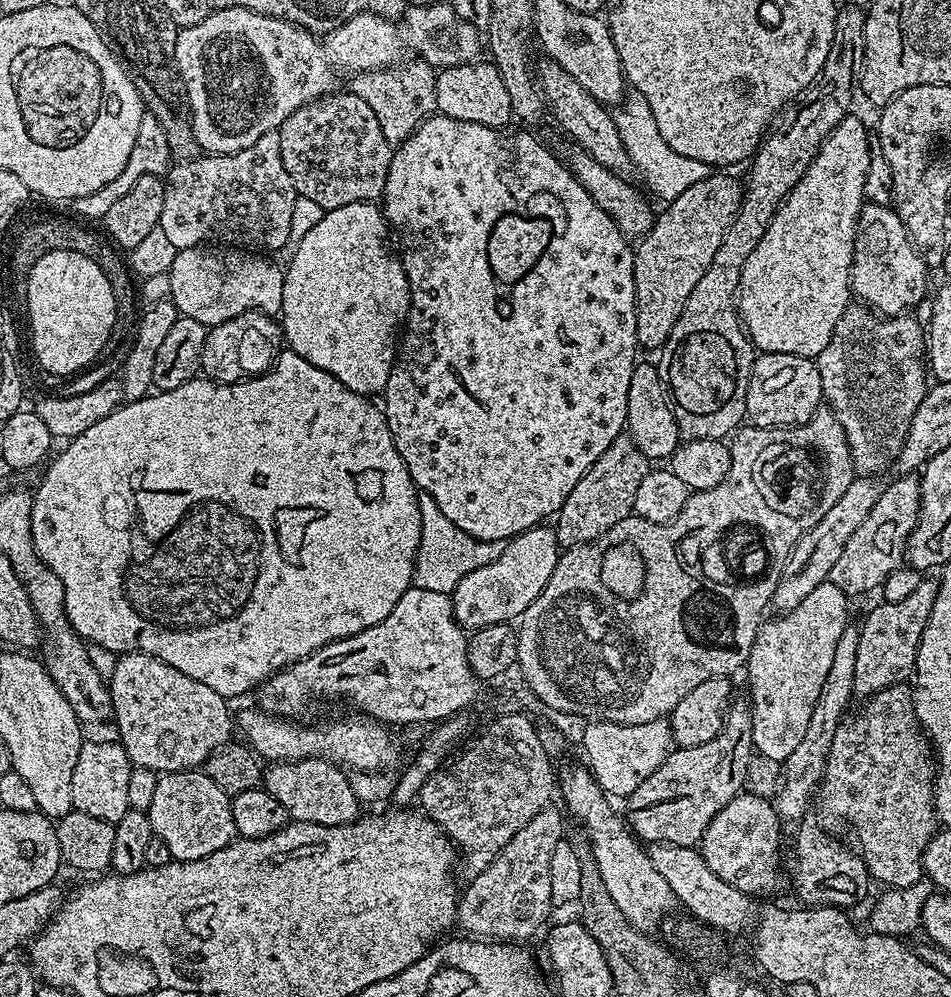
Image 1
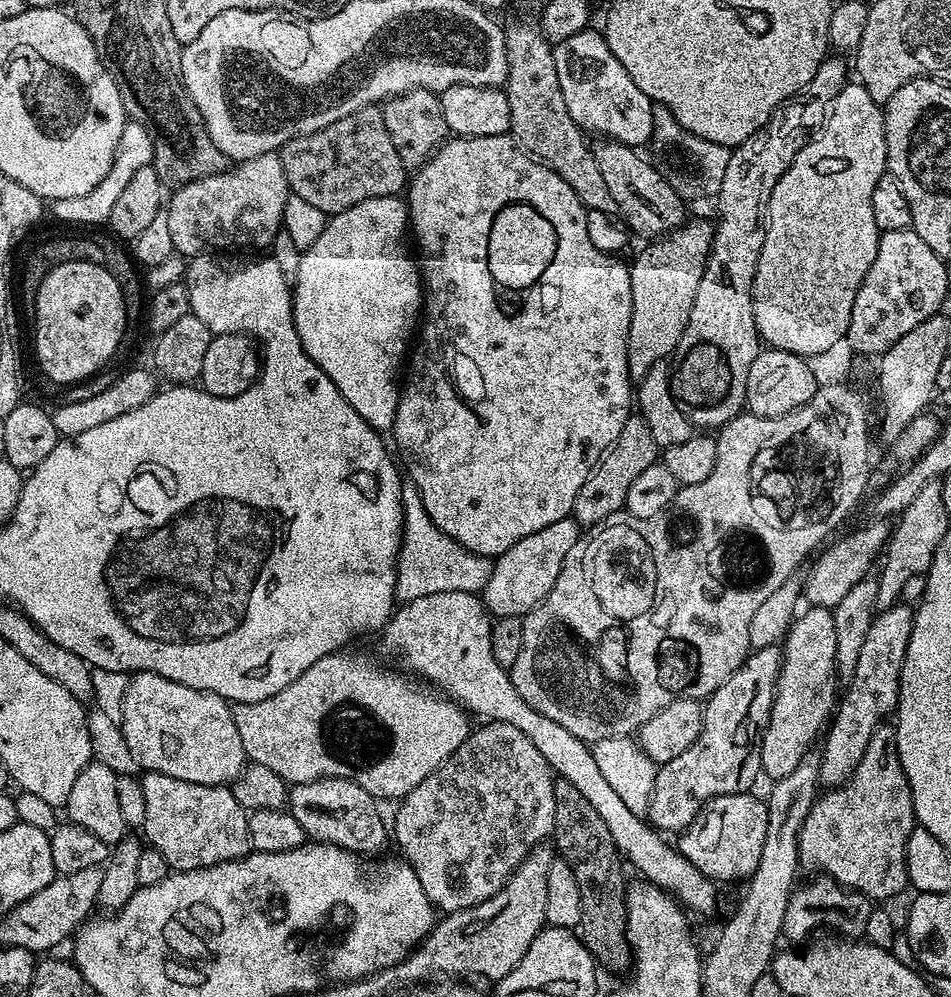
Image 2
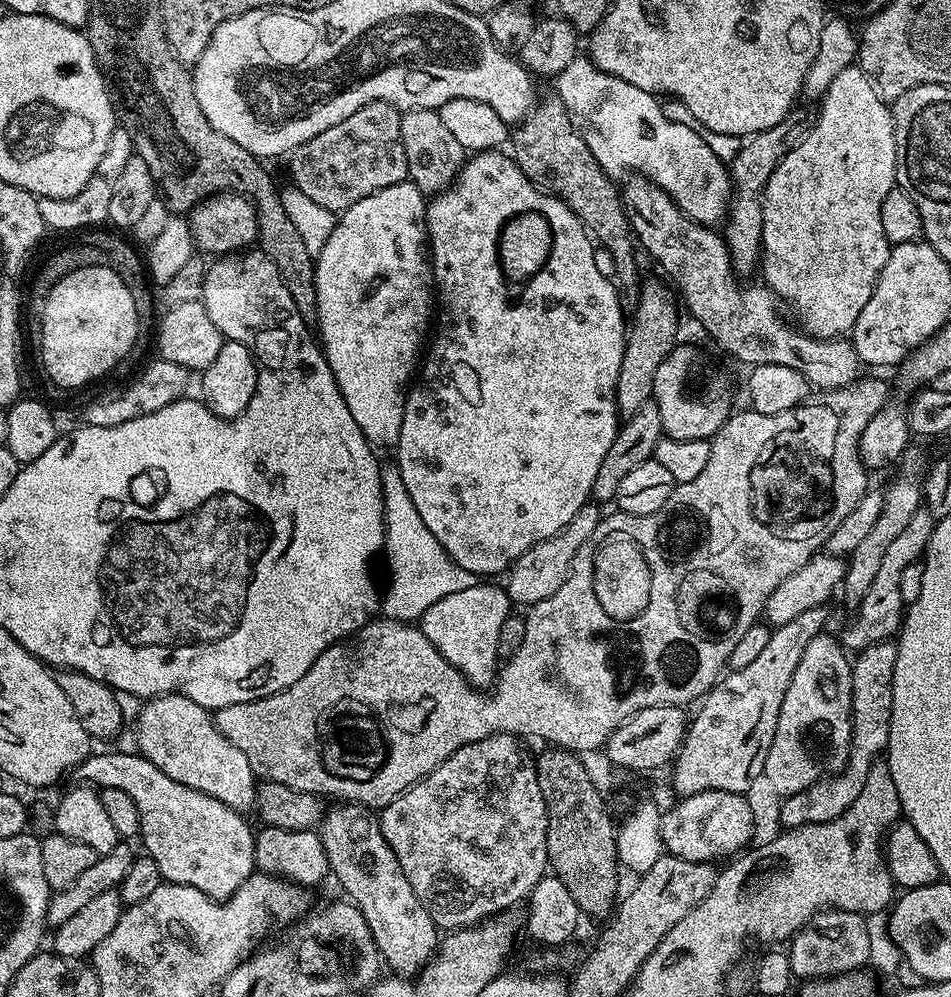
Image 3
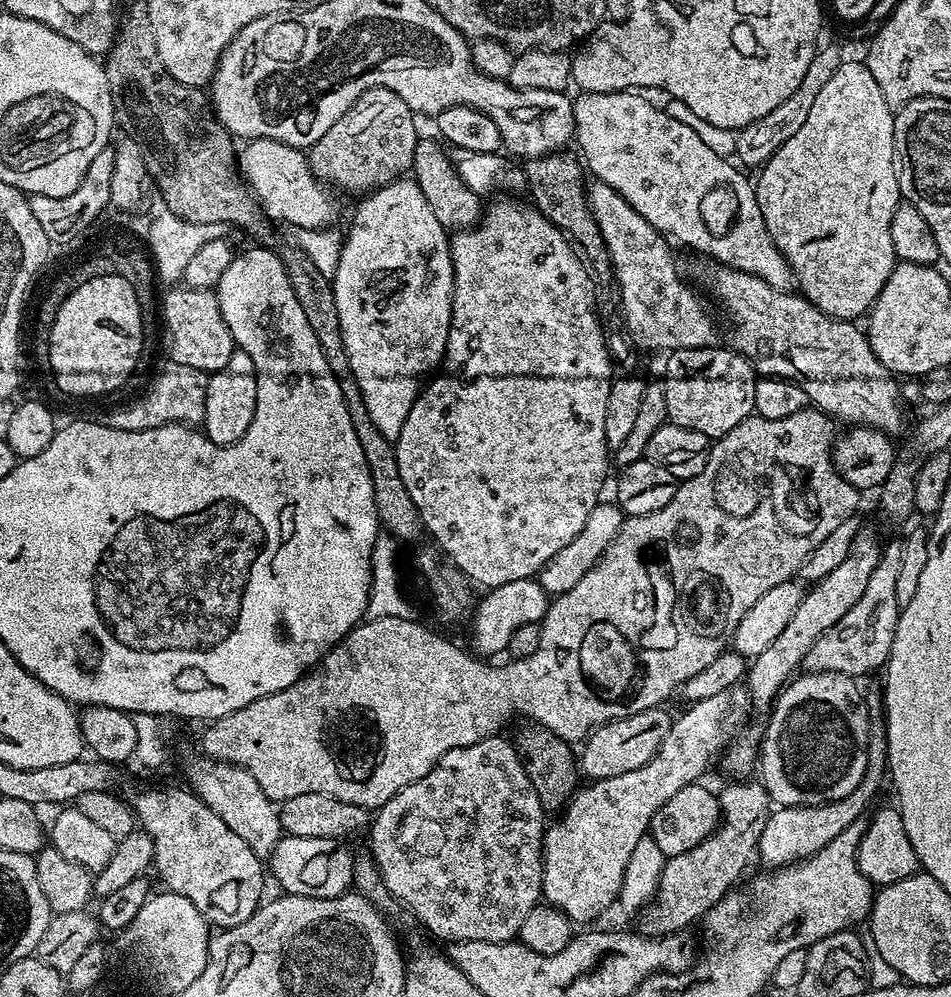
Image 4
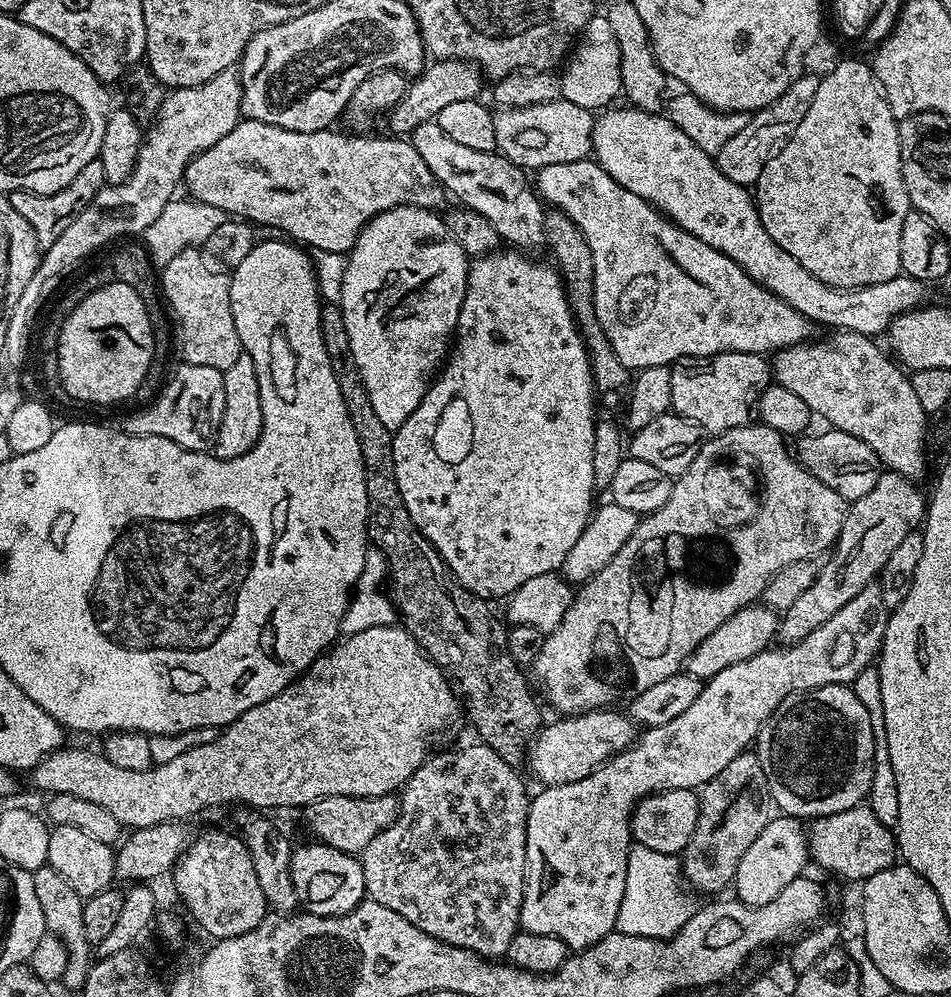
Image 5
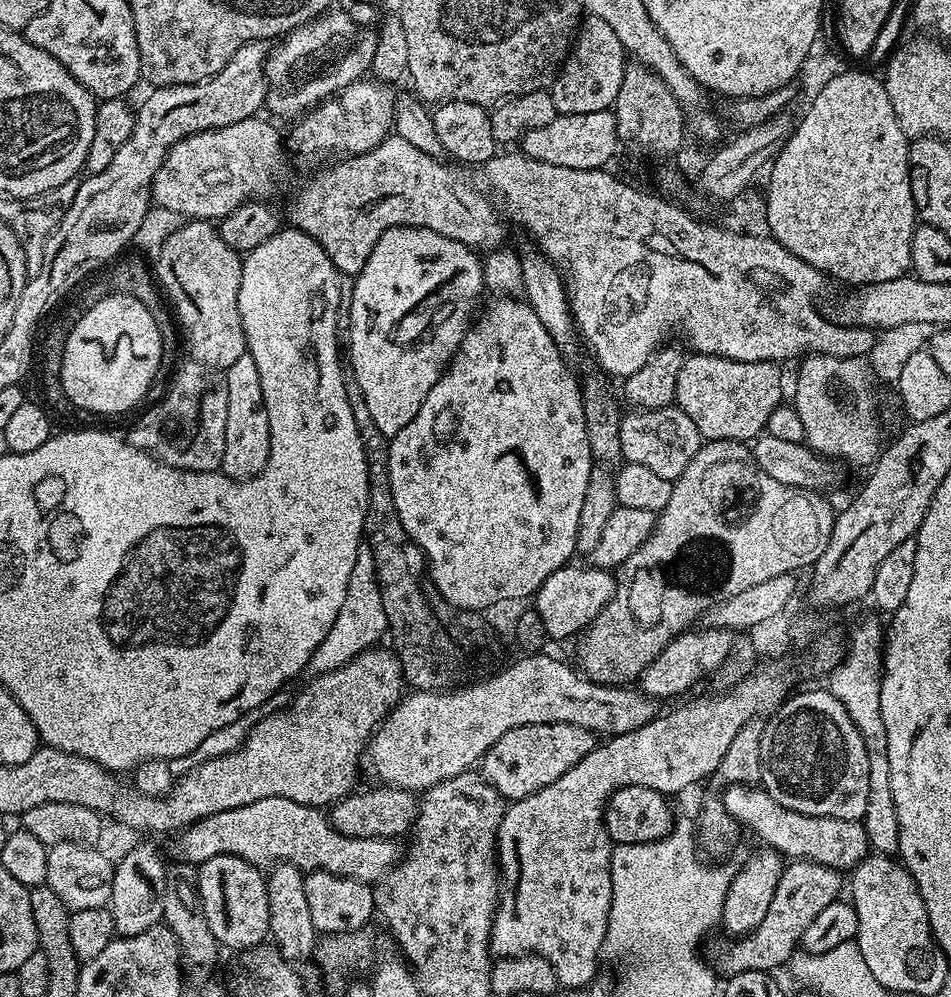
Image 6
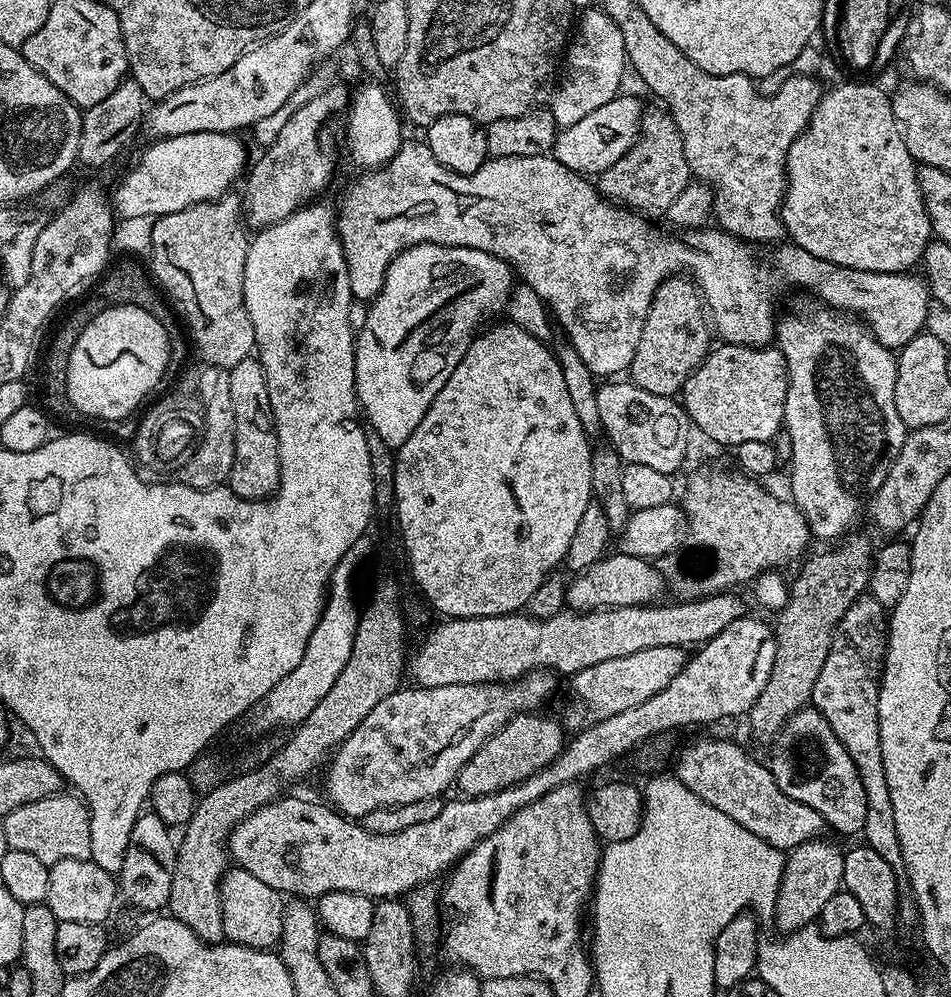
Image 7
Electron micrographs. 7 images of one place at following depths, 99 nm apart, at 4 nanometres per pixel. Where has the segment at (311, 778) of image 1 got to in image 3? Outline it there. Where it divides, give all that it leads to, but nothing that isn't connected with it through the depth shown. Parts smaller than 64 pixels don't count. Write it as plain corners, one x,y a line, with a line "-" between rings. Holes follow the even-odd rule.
340,802
335,806
337,808
329,807
325,811
318,825
318,835
326,850
331,875
336,875
337,882
344,887
343,895
356,905
362,918
366,918
366,926
370,926
370,934
382,953
383,963
387,967
389,964
391,971
401,978
415,977
438,951
437,926
430,918
426,906
422,906
418,894
414,894
414,886
410,886
410,878
406,878
394,850
390,850
382,834
379,815
363,804

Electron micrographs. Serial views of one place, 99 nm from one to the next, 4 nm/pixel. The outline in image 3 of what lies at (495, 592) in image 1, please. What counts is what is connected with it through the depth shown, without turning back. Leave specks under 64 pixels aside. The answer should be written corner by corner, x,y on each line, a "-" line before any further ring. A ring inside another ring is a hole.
592,502
584,504
582,510
578,510
578,514
574,514
574,518
558,534
538,542
533,548
526,550
526,554
519,556
506,576
506,591
513,605
531,606
542,602
550,598
550,594
554,594
558,586
562,586
562,582
566,582
576,552
587,542
590,534
594,534
601,522
602,512
595,507
599,508

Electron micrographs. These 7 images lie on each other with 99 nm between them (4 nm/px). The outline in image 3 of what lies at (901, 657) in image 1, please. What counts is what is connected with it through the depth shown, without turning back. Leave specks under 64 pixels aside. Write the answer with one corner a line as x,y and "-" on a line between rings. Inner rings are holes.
883,640
862,649
852,665
852,741
846,766
831,778
820,780
814,786
799,792
797,796
785,796
780,808
780,820
785,829
830,822
841,816
854,798
866,786
866,774
885,755
890,738
892,717
892,683
896,646
892,640

